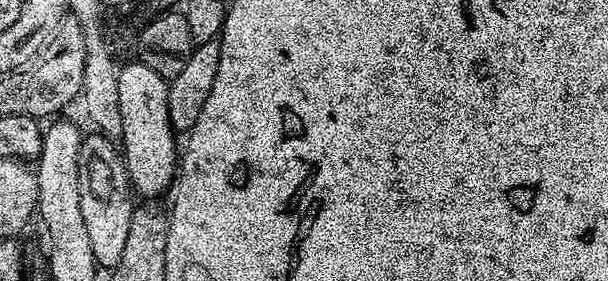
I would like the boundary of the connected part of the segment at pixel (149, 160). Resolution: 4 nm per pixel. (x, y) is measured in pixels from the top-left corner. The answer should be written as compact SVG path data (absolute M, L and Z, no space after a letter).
M132 62L119 68L117 102L121 110L121 155L127 166L127 178L136 193L143 198L159 198L177 179L177 133L171 126L168 81L149 70L149 66Z

